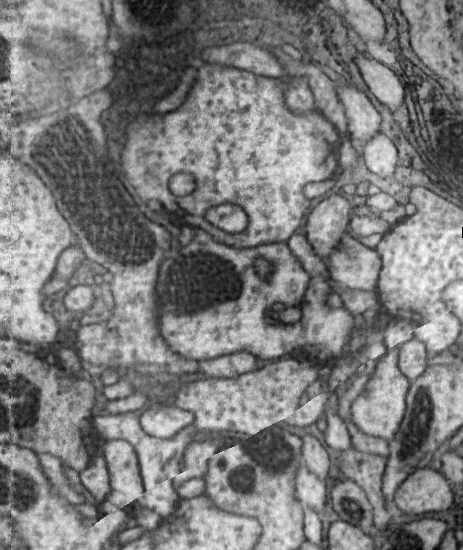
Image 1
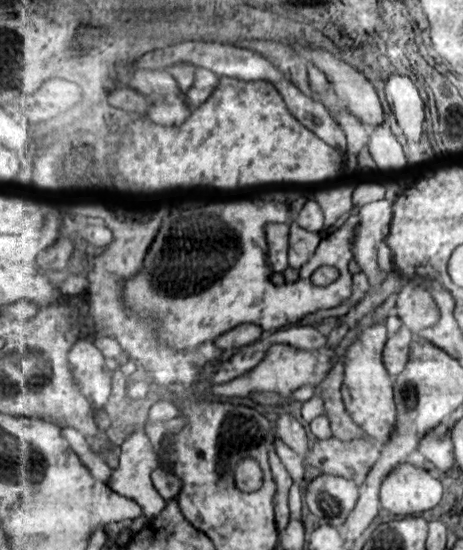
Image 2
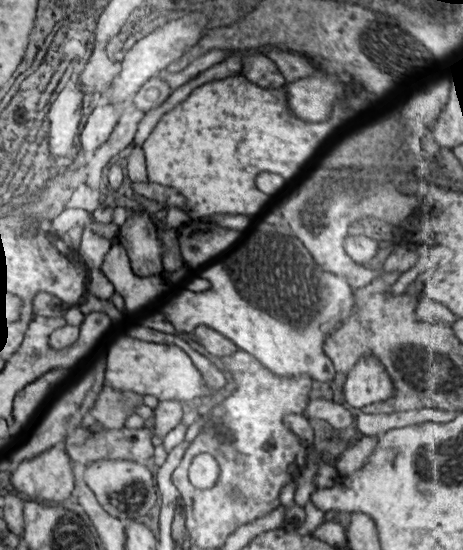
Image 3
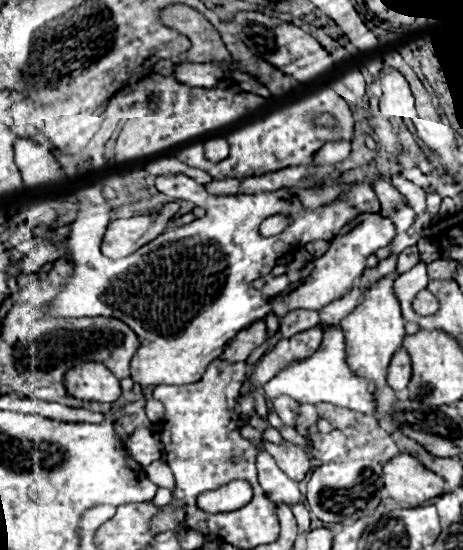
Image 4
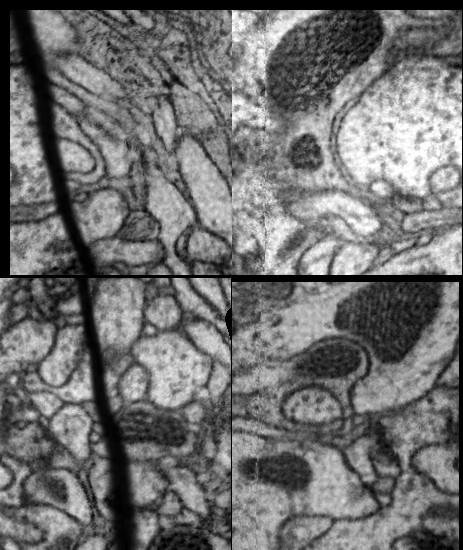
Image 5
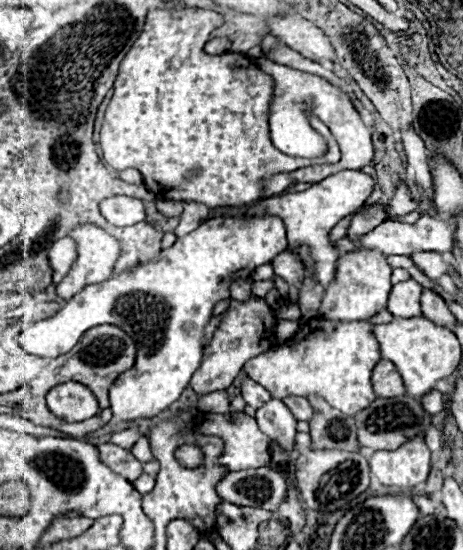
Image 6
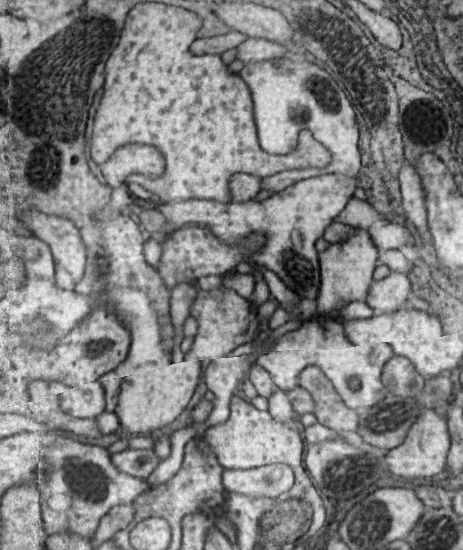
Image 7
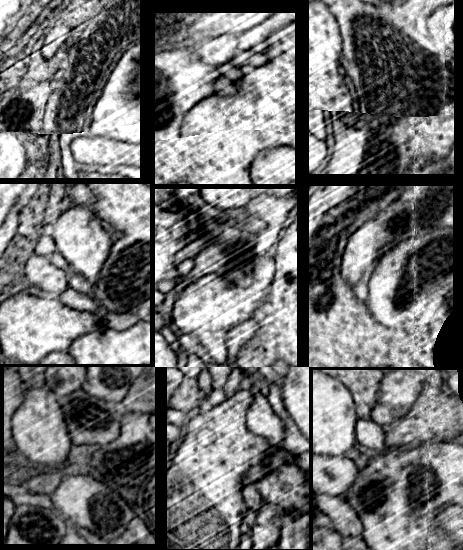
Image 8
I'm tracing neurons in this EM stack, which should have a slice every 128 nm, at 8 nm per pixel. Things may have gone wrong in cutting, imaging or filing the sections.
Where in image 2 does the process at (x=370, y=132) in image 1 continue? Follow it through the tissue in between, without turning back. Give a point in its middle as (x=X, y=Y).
(x=360, y=96)

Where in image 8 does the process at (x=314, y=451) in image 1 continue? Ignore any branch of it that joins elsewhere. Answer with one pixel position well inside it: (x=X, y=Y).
(x=218, y=368)

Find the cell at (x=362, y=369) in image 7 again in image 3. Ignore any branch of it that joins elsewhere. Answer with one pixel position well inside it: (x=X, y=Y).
(x=163, y=371)

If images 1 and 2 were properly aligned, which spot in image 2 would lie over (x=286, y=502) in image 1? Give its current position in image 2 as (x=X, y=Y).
(x=272, y=501)

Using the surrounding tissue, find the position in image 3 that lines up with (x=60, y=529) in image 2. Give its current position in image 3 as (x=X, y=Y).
(x=398, y=535)

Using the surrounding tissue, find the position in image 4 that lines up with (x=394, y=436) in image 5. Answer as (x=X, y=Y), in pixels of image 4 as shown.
(x=168, y=422)

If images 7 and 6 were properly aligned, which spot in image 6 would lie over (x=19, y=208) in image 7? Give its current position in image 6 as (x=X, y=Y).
(x=34, y=205)

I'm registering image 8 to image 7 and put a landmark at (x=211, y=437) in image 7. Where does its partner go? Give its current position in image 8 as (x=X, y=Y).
(x=263, y=438)

